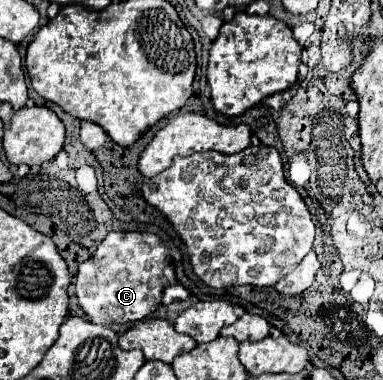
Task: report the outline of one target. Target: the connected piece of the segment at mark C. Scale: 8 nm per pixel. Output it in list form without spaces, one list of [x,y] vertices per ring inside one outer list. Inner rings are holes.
[[[110,232],[106,240],[98,246],[98,250],[80,264],[76,274],[76,298],[86,318],[100,326],[112,324],[130,324],[150,316],[158,306],[168,280],[164,276],[164,268],[170,264],[170,250],[162,242],[160,236],[152,232]]]

